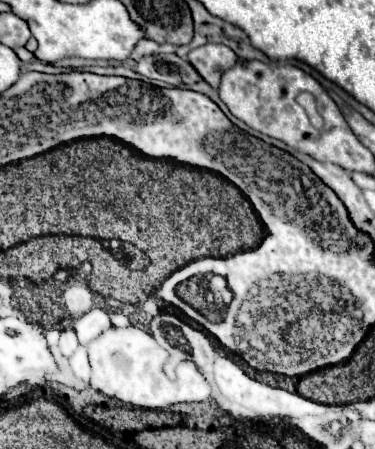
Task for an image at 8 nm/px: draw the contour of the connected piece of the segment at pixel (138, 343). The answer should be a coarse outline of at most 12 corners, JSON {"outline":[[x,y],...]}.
{"outline":[[108,328],[88,344],[90,386],[166,410],[212,388],[152,334]]}

